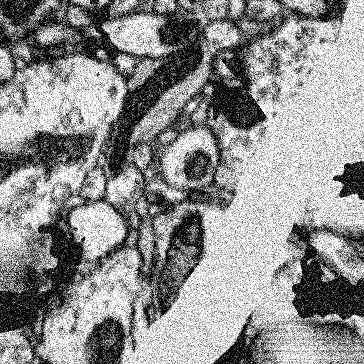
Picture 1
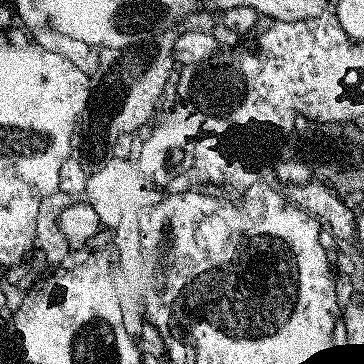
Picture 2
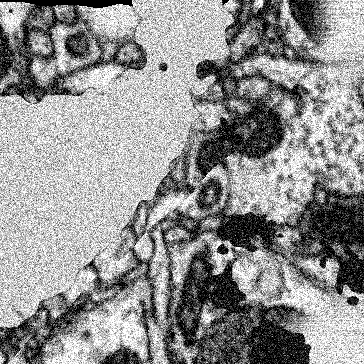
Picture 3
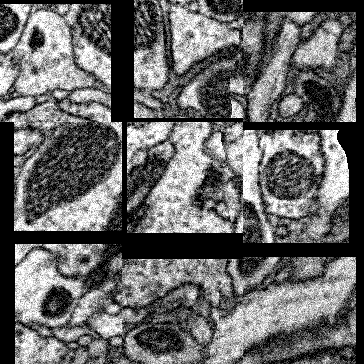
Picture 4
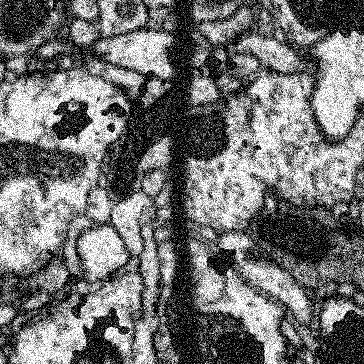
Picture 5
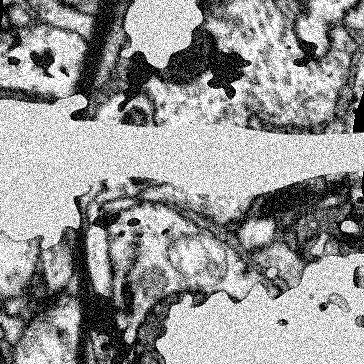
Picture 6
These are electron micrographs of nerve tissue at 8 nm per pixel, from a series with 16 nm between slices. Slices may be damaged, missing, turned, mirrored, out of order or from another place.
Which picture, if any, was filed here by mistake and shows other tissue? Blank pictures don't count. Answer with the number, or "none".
4

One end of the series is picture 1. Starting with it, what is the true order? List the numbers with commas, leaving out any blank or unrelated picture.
1, 5, 3, 2, 6

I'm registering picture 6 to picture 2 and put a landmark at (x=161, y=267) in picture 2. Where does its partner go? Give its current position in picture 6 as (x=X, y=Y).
(x=129, y=282)

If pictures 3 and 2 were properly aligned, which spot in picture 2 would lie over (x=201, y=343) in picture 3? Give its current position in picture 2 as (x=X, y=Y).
(x=173, y=305)

